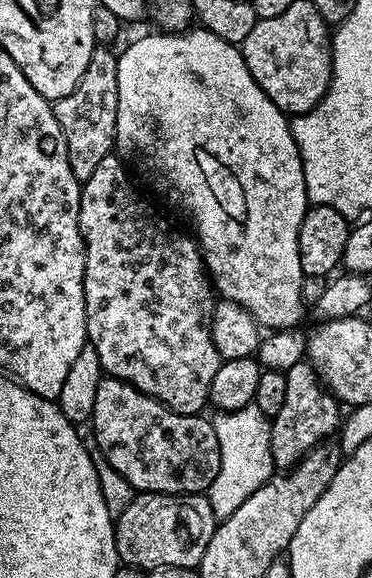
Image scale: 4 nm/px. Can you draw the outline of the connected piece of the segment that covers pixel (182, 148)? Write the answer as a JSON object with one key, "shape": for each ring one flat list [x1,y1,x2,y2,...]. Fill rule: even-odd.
{"shape":[[187,29,177,33,157,33,142,35,135,43,127,45,118,55,118,80,120,81,120,105,116,109,116,133,114,146,117,154,131,168,139,167,150,174,150,183,158,187,162,195,182,203,186,211,194,218,194,227,198,230,196,242,202,249,202,261,212,280,212,286,219,296,228,301,236,301,248,313,252,313,259,328,287,329,297,328,302,322,304,302,301,295,303,274,300,269,300,249,298,248,298,230,300,221,304,221,308,200,304,185,302,158,294,135,290,131,291,120,266,96,264,89,252,77,244,61,241,50,235,44,216,37,216,33,201,29]]}

